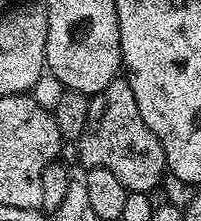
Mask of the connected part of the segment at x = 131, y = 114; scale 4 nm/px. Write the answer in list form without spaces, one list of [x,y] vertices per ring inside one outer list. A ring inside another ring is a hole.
[[[121,76],[89,98],[87,124],[75,149],[81,157],[82,167],[91,170],[107,168],[107,172],[115,172],[130,192],[146,192],[160,187],[161,178],[167,173],[163,148],[151,128],[143,124],[139,104],[135,104],[135,92],[131,92],[128,81]]]

